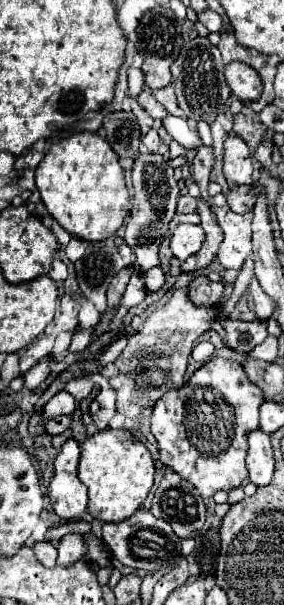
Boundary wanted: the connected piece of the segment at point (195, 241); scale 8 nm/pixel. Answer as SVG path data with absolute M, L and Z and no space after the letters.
M178 225L170 237L170 249L180 261L186 261L190 255L198 253L202 243L204 229L200 225Z

